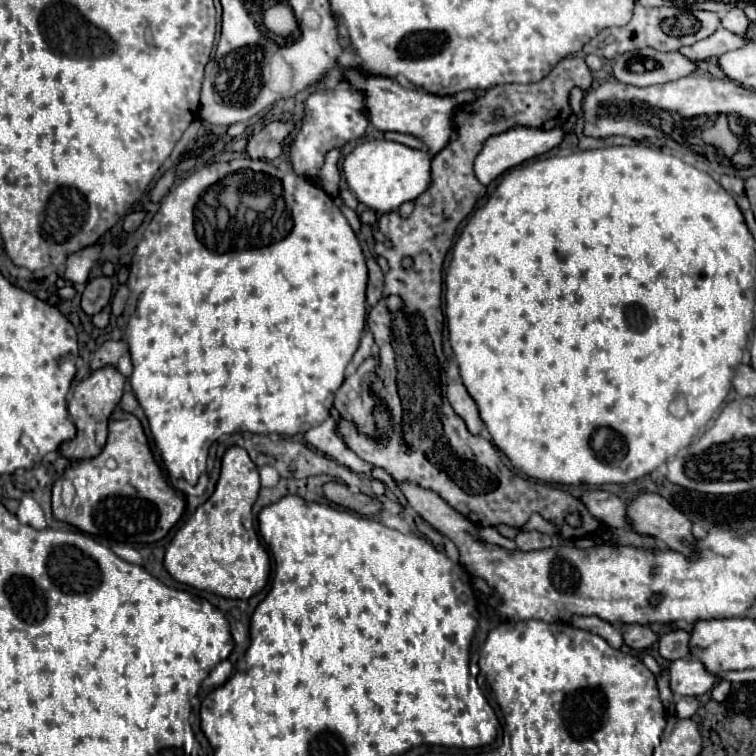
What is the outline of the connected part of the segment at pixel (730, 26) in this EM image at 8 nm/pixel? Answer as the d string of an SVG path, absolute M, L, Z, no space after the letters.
M732 9L730 13L726 13L722 17L722 27L728 29L728 31L732 31L732 33L744 35L750 29L750 19L746 17L746 13L742 9Z

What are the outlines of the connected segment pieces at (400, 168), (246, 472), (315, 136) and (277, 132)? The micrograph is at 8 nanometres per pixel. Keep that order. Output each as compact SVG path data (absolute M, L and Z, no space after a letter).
M372 139L358 145L344 159L344 177L358 197L360 203L368 205L374 211L390 213L396 211L406 201L416 201L424 191L428 191L428 183L432 183L432 153L406 147L402 143Z
M230 447L222 459L220 479L212 497L176 531L164 555L166 571L180 583L230 599L250 599L266 587L270 557L252 521L252 505L260 491L258 469L246 449Z
M338 81L334 91L314 93L306 99L306 117L296 133L296 141L290 145L290 163L298 175L316 177L324 155L334 147L344 147L348 141L360 139L368 125L368 115L364 115L364 97L354 91L346 81Z
M272 121L254 133L246 145L246 155L250 159L274 161L284 151L284 139L294 131L292 121Z

